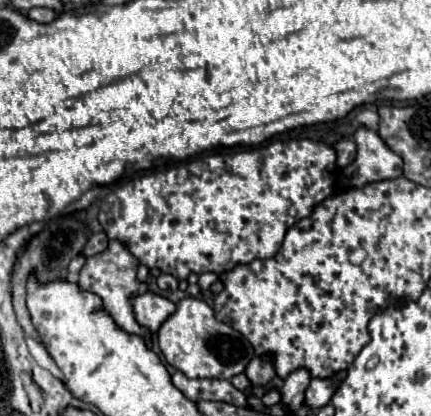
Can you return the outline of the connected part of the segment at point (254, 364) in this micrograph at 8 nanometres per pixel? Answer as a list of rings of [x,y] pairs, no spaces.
[[[267,355],[265,357],[253,357],[251,363],[245,369],[245,375],[247,375],[251,385],[265,387],[275,377],[275,369],[273,369],[271,357],[267,357]]]

